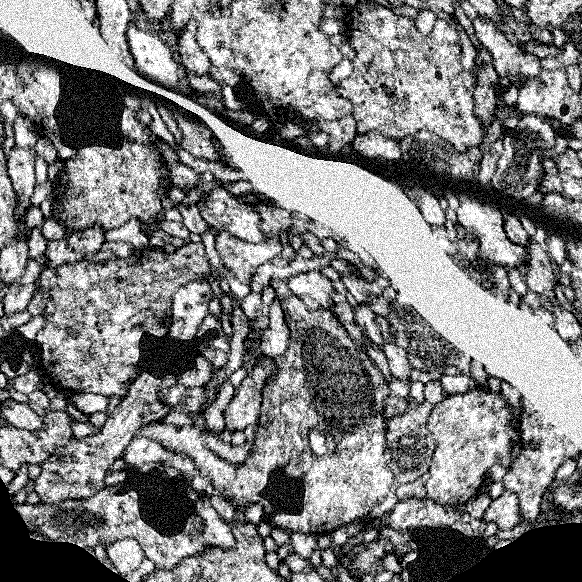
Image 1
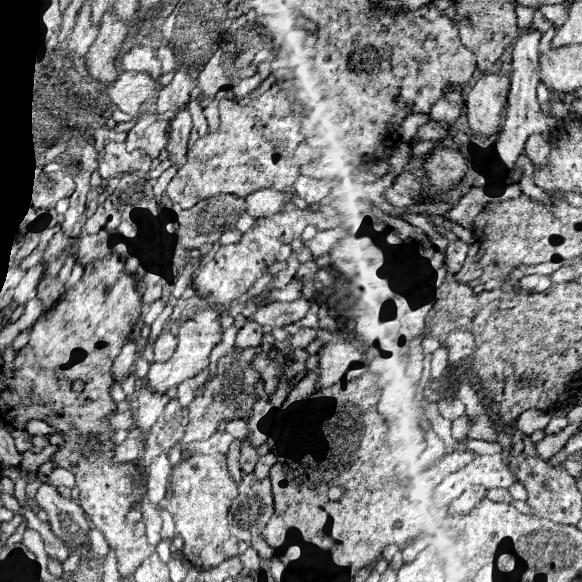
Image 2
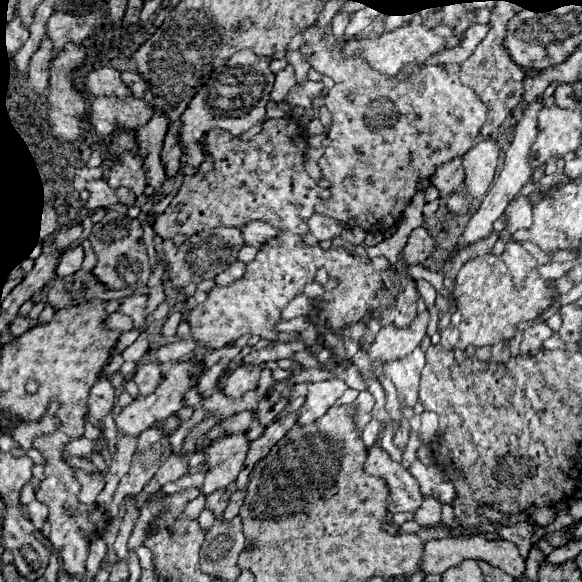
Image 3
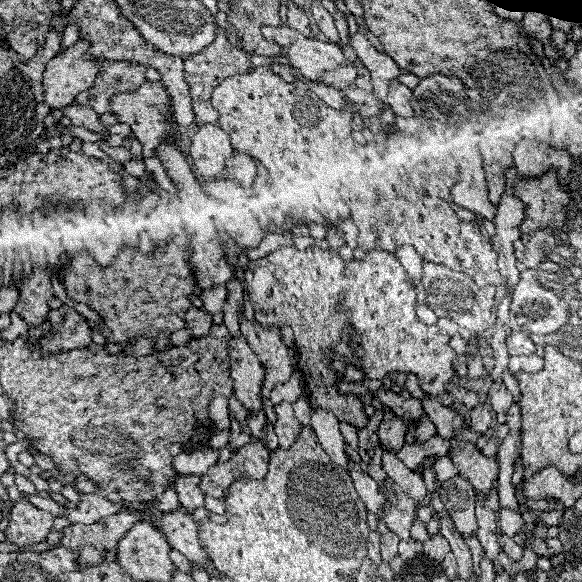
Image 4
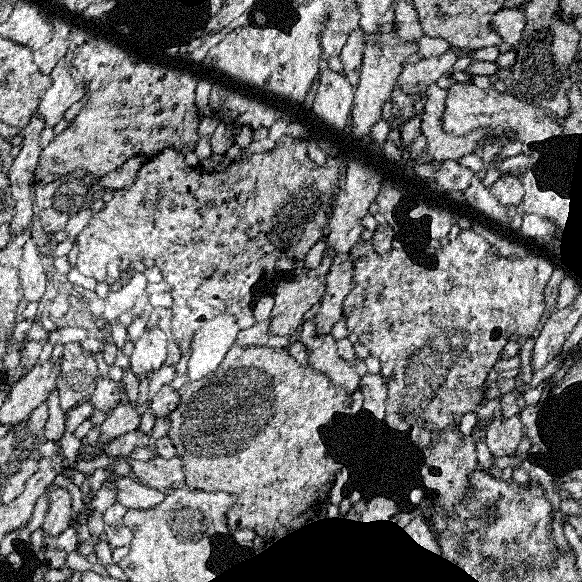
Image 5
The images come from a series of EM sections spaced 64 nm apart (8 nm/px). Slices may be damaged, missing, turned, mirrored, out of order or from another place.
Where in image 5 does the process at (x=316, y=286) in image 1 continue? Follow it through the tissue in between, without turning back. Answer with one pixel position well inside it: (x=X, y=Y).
(x=215, y=338)

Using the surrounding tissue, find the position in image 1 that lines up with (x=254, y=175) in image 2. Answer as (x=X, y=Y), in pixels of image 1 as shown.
(x=398, y=109)

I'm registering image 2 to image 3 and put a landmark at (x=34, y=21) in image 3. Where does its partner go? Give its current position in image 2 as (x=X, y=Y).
(x=69, y=7)

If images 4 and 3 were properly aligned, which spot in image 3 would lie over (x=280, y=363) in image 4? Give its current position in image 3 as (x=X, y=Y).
(x=378, y=360)

